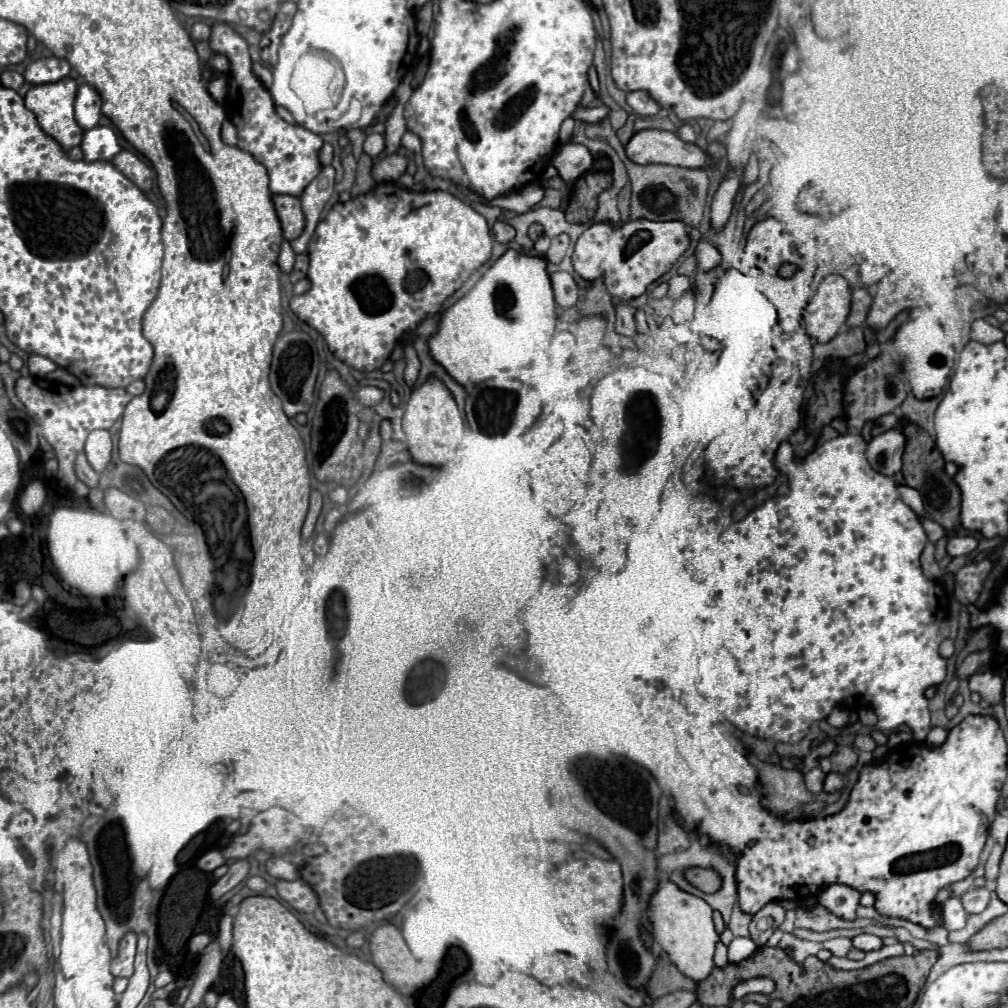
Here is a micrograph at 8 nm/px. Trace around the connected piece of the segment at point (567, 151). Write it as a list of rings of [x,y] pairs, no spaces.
[[[566,143],[562,145],[552,163],[554,167],[558,169],[558,175],[564,179],[564,181],[576,181],[582,173],[586,173],[593,164],[593,157],[588,153],[586,147],[582,145],[574,145],[574,143]]]

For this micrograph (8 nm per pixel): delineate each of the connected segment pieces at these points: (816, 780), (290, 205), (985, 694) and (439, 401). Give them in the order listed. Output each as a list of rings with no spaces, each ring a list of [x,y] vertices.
[[[812,769],[810,773],[806,773],[804,775],[804,783],[806,783],[806,789],[810,791],[810,793],[822,793],[822,787],[824,787],[824,773],[822,773],[822,769]]]
[[[274,195],[274,205],[278,211],[278,219],[282,223],[284,239],[286,241],[298,239],[306,225],[304,211],[300,207],[300,199],[292,197],[292,195]]]
[[[992,671],[970,677],[970,691],[980,693],[982,707],[992,707],[1002,701],[1002,685],[1002,679]]]
[[[428,377],[408,397],[402,427],[404,427],[406,443],[408,443],[408,449],[410,449],[414,461],[424,463],[424,465],[442,465],[456,451],[454,441],[460,441],[460,437],[462,437],[464,417],[456,405],[452,393],[448,391],[448,387],[440,379]]]

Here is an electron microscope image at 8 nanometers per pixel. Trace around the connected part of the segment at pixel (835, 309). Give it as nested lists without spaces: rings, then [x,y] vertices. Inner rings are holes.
[[[828,275],[818,285],[812,301],[804,309],[804,329],[818,341],[828,343],[846,323],[850,311],[850,285],[840,275]]]

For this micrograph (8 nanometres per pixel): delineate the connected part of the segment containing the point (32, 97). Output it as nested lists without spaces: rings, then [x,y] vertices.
[[[70,77],[56,81],[56,83],[46,83],[46,85],[34,85],[26,97],[24,103],[26,107],[36,115],[40,127],[44,129],[46,135],[50,135],[54,141],[58,141],[58,145],[64,151],[70,151],[72,147],[76,147],[80,143],[80,135],[84,133],[76,119],[74,119],[74,99],[76,99],[76,91],[78,91],[78,83]]]

